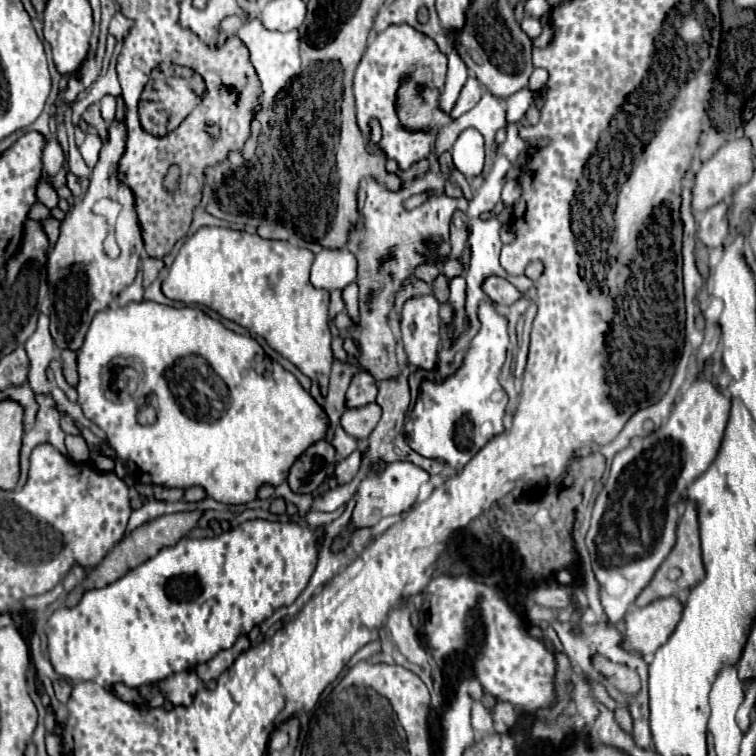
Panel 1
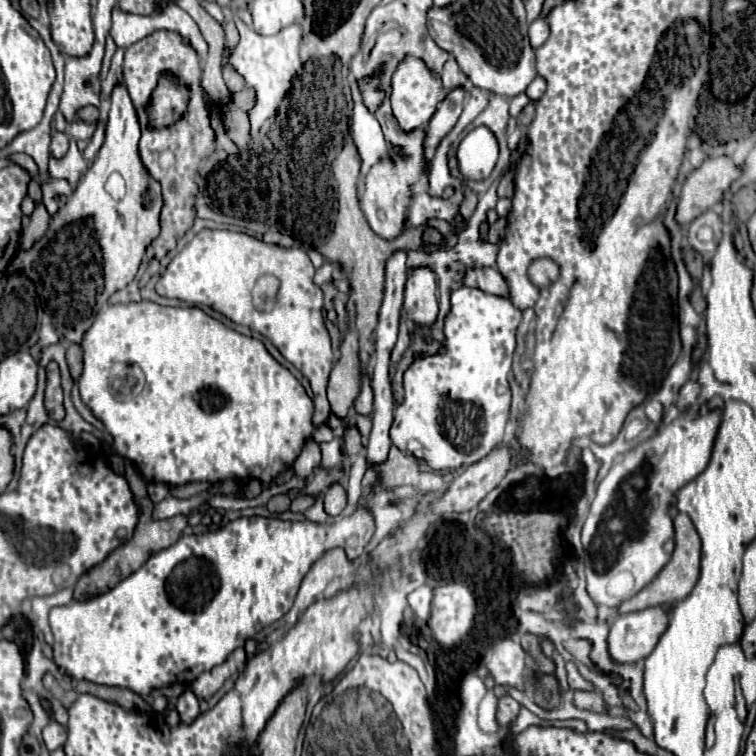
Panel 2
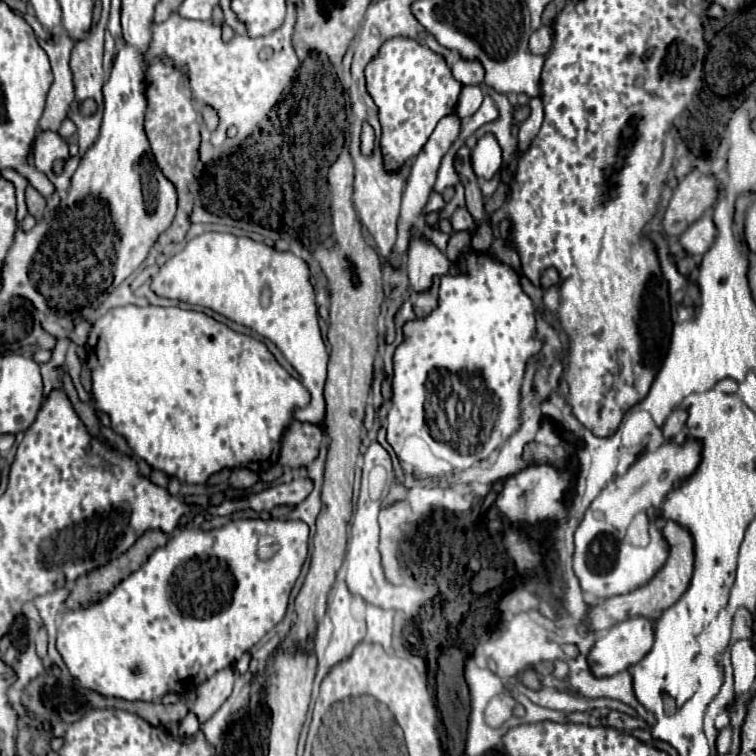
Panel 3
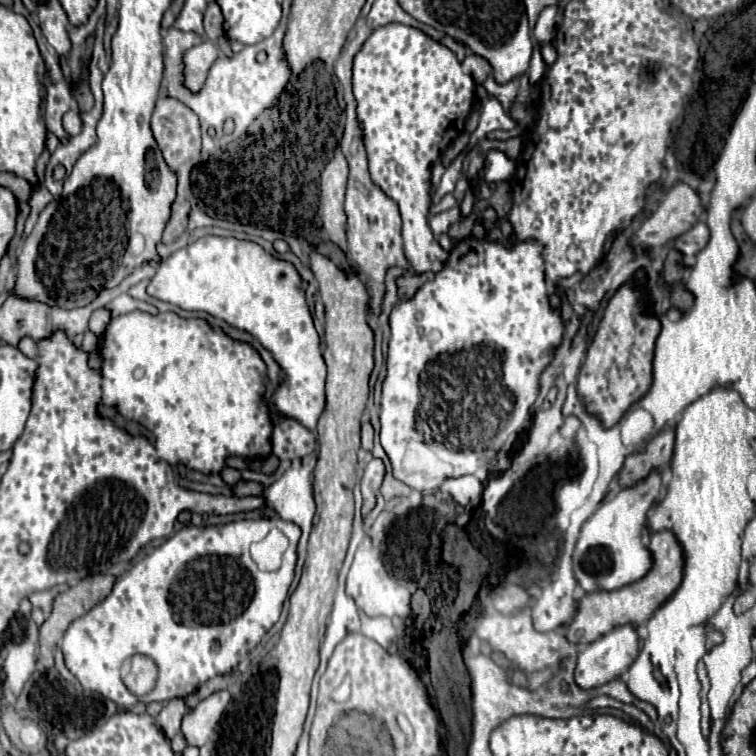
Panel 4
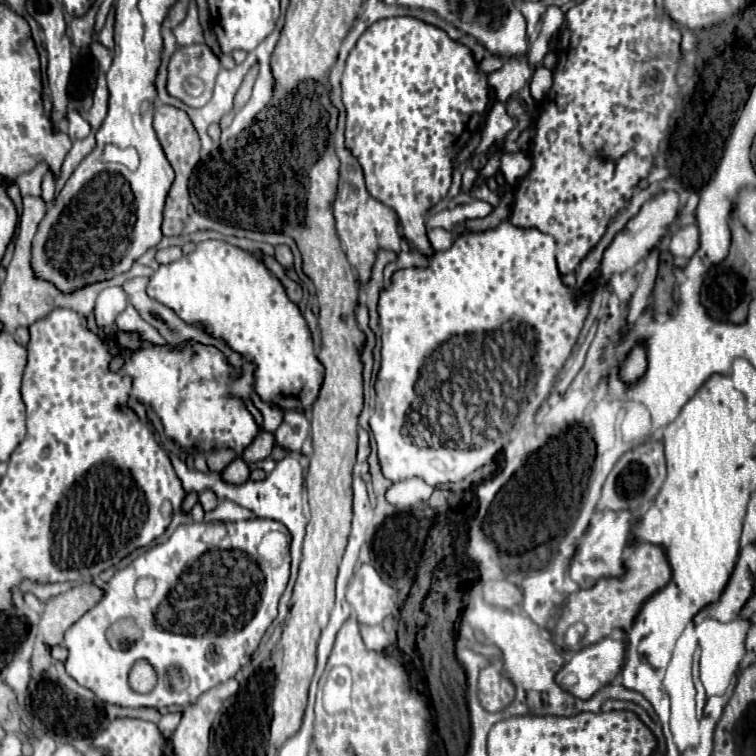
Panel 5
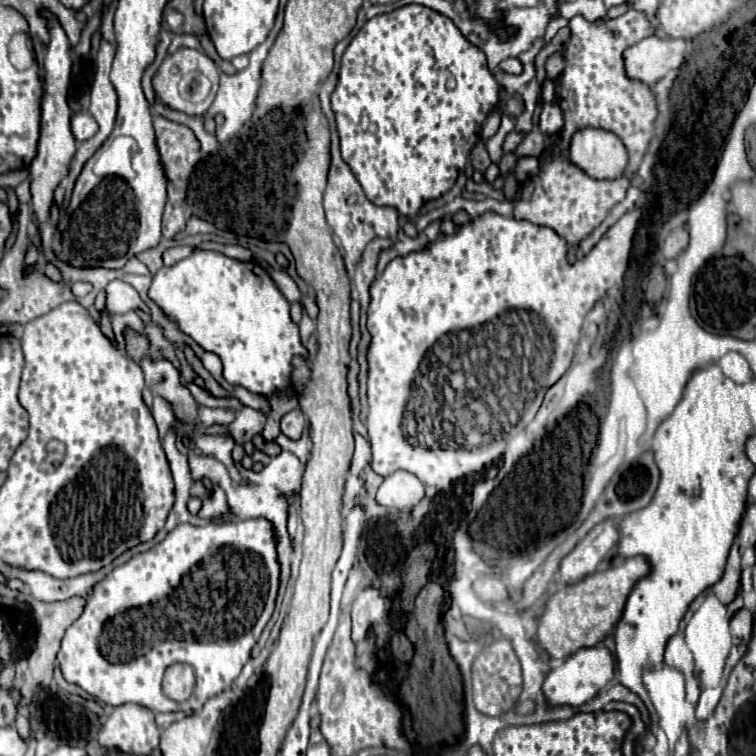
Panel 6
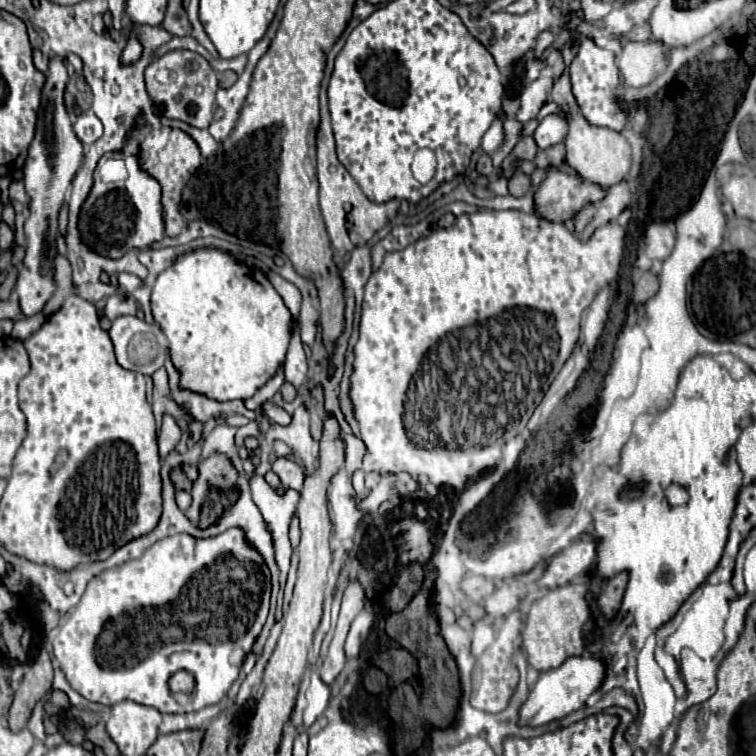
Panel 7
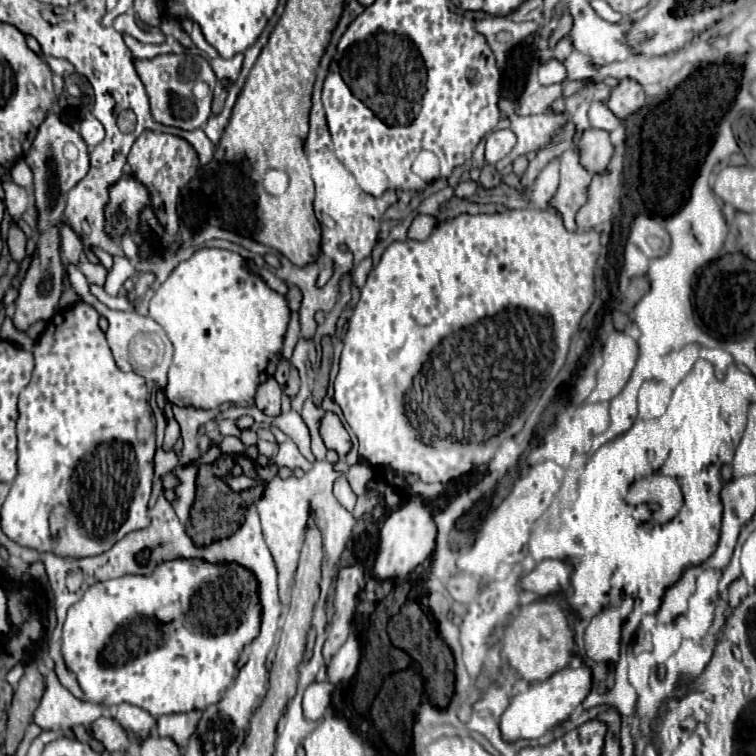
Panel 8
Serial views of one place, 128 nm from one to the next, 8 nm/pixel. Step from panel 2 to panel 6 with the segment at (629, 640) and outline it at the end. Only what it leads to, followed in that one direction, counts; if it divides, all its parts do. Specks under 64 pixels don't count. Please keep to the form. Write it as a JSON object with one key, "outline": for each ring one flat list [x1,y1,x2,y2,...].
{"outline":[[592,646,586,650,578,650,562,666,548,672,542,690,552,706,562,706,562,704,582,706,584,702,592,700,614,678,614,664,616,664,614,654,606,646]]}

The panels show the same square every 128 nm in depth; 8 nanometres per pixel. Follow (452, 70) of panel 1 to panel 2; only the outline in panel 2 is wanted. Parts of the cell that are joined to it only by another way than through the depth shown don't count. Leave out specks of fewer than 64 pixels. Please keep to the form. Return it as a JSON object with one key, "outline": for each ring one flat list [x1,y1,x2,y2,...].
{"outline":[[458,86,452,88,446,98,440,102,434,118,430,118,428,122,428,134,426,134,426,160,430,162,434,156,434,150,438,146,438,142,452,130,452,126,456,124,462,108,464,108,464,98,466,98,466,88]]}

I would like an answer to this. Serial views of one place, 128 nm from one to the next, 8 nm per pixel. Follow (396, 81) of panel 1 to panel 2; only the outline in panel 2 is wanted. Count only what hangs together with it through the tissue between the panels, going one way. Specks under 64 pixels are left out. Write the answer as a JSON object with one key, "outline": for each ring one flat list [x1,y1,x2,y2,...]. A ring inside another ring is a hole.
{"outline":[[450,58,450,62,446,62,442,74,444,74,444,82,454,82,454,86,466,84,466,76,460,72,456,60,452,60,452,58],[358,82,358,90,360,90,360,94,362,94,364,106,366,106,370,112,378,110,378,102,382,102,384,92,382,92,378,86,374,86,374,82]]}

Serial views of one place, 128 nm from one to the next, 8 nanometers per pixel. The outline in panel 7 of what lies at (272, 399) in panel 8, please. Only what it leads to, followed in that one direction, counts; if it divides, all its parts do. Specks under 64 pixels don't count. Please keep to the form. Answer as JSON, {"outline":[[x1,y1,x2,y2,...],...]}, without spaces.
{"outline":[[266,402,262,408,264,408,264,412,268,414,268,418,270,418,272,422,276,422,276,424,288,426,288,424,292,422,292,416,290,416,290,414,288,414,284,408,280,408,280,406,274,406,274,404]]}

